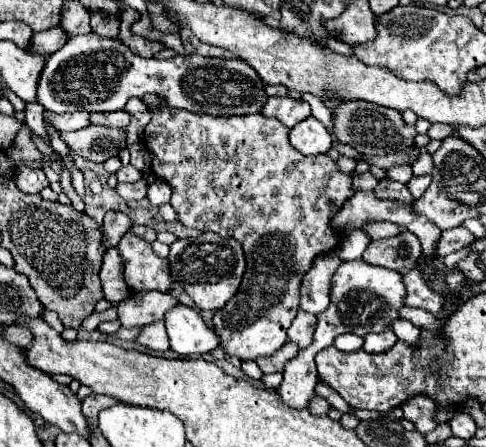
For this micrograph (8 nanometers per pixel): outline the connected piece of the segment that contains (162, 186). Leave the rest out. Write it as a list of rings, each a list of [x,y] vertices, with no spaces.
[[[156,180],[150,184],[148,188],[148,200],[152,202],[152,206],[162,206],[170,200],[172,196],[172,190],[170,190],[170,184],[162,182],[162,180]]]

